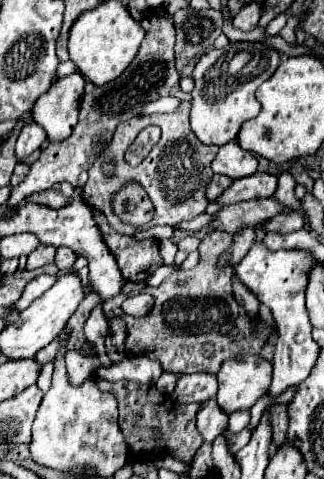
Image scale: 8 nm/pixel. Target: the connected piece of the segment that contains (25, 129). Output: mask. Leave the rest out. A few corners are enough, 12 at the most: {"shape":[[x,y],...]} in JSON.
{"shape":[[24,124],[16,140],[16,156],[32,154],[44,142],[42,126]]}

